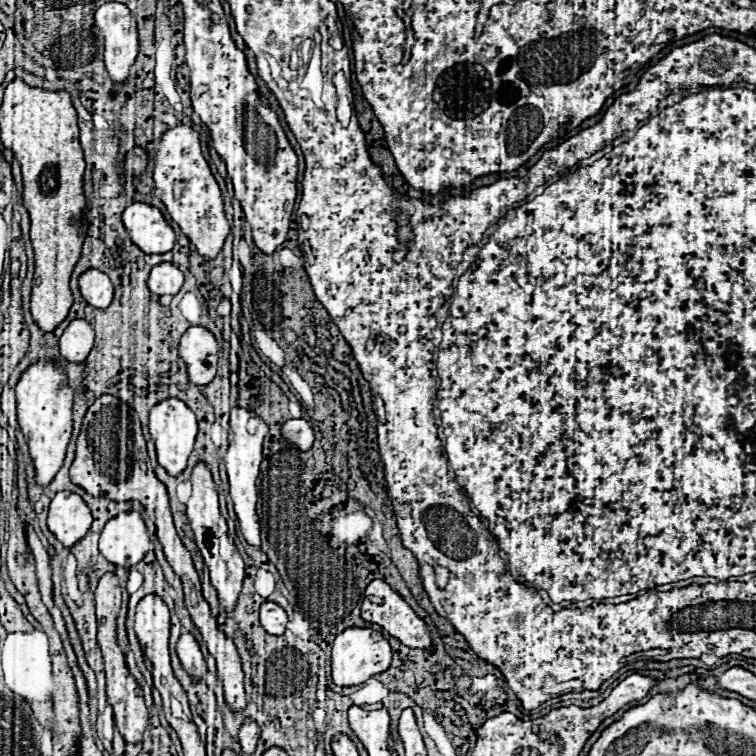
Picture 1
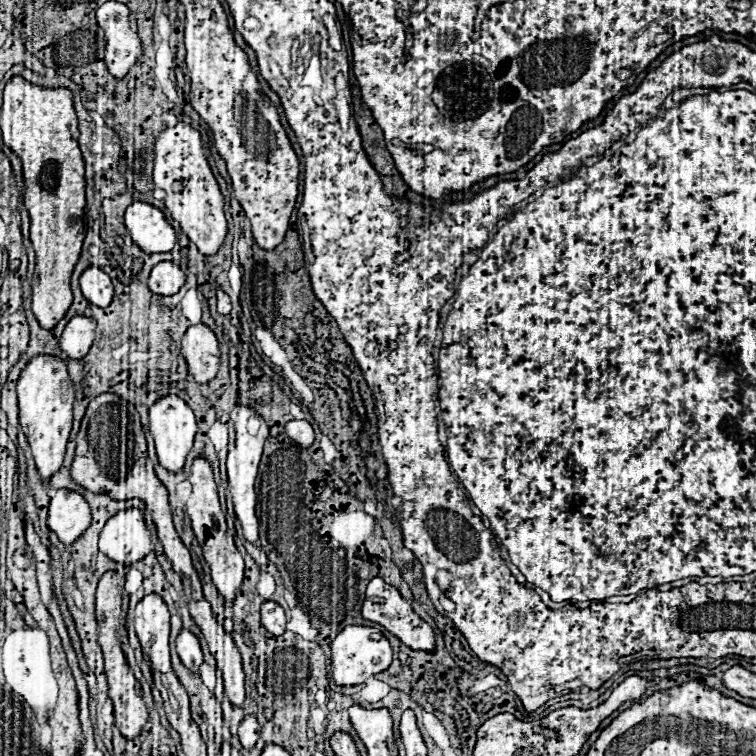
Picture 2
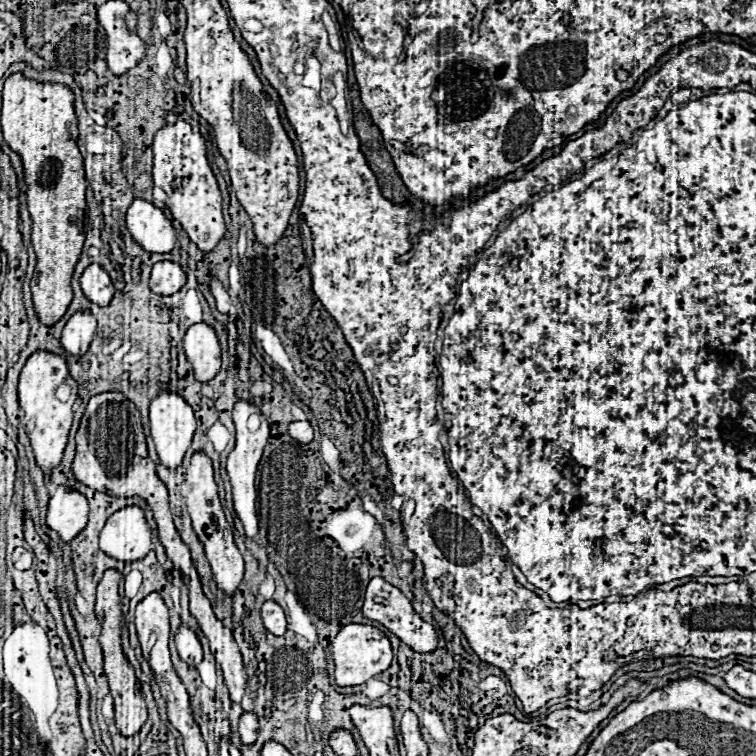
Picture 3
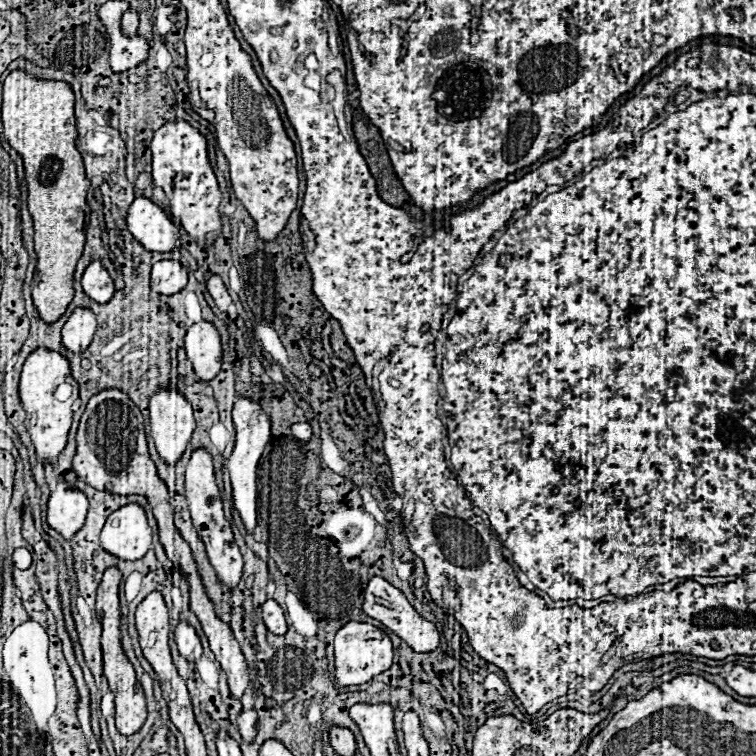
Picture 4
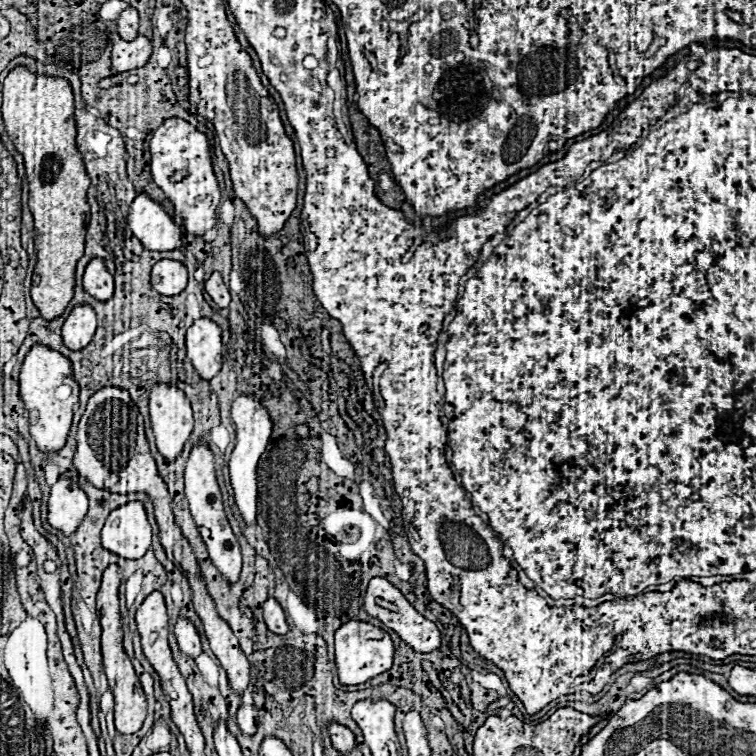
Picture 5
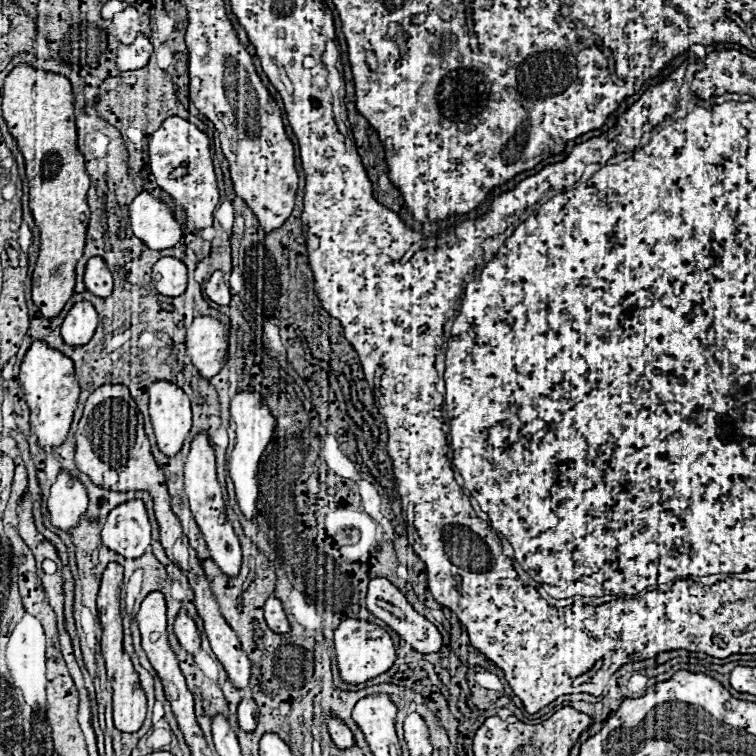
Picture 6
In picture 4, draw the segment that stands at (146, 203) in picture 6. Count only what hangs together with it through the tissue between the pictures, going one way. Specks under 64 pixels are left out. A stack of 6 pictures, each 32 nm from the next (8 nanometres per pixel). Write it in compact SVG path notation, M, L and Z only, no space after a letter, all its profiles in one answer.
M138 196L128 210L128 230L150 252L172 252L180 238L180 230L166 212L152 200Z

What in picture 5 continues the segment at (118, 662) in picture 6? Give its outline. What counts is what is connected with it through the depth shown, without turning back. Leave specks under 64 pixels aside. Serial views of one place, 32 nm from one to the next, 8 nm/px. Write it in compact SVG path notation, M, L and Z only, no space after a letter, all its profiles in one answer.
M110 564L104 570L102 586L96 597L96 610L102 624L102 657L105 675L108 676L110 688L114 692L114 724L116 730L122 734L134 734L142 728L142 722L146 718L146 696L140 686L138 674L134 672L134 666L126 652L122 650L122 623L120 604L118 604L118 588L122 582L122 568L118 564Z

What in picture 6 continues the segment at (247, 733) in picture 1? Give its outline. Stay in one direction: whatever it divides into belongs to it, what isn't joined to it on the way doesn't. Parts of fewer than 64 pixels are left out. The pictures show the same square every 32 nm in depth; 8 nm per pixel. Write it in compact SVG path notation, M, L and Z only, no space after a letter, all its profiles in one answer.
M242 698L238 704L238 724L244 732L252 732L252 728L256 728L256 720L258 720L258 706L256 702L250 698Z

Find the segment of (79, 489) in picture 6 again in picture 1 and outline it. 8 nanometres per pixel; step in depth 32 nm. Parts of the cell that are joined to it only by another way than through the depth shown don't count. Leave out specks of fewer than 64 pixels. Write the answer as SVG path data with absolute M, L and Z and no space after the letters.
M58 492L50 502L48 528L56 538L70 548L80 540L92 524L92 514L82 496L72 492Z

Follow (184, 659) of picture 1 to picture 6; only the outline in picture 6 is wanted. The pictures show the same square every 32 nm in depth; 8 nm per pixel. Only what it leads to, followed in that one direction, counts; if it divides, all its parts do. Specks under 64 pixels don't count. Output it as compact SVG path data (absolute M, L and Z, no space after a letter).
M180 610L174 622L174 634L178 636L182 648L190 654L196 654L200 648L200 632L192 620L192 616L186 614L186 610Z

